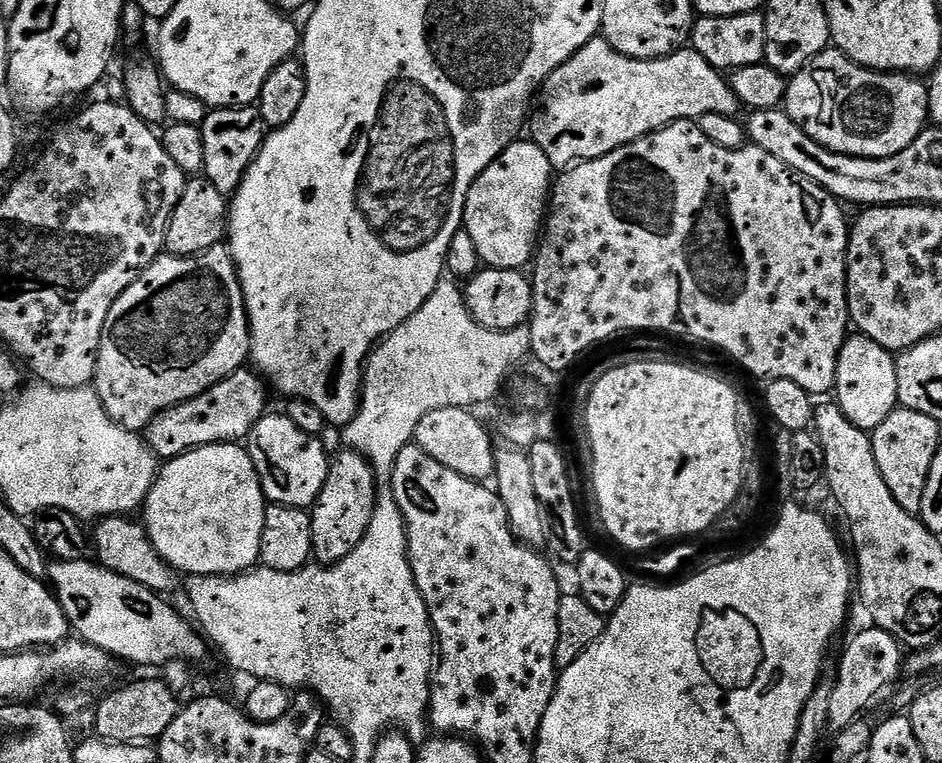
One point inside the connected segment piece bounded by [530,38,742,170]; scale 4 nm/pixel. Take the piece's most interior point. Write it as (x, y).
(600, 100)

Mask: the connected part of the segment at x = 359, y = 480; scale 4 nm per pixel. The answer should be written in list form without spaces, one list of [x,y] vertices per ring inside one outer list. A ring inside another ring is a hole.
[[[340,450],[331,457],[328,477],[311,509],[312,555],[317,565],[337,564],[362,542],[376,505],[376,474],[367,458],[358,452]]]

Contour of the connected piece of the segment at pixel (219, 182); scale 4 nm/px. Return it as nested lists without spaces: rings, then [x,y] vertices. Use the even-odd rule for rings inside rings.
[[[259,107],[211,109],[204,123],[200,125],[200,133],[206,149],[203,179],[214,182],[214,186],[223,196],[235,196],[246,170],[264,144],[266,125],[260,116]]]

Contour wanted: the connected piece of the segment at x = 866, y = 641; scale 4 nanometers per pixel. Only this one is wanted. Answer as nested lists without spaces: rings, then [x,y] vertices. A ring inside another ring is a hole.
[[[867,626],[844,648],[836,664],[836,685],[830,698],[828,726],[832,732],[841,732],[850,722],[861,719],[872,704],[872,699],[884,687],[895,685],[902,672],[902,645],[895,636],[875,626]]]

